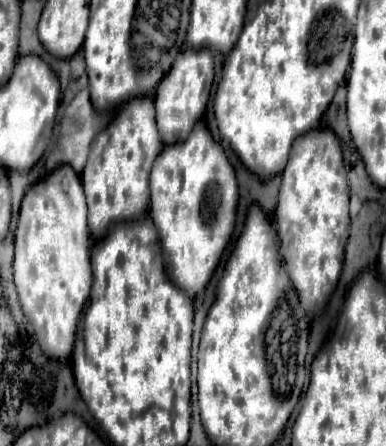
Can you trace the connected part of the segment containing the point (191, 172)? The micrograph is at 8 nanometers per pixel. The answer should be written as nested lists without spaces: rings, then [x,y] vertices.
[[[203,122],[181,146],[163,146],[151,170],[151,218],[159,232],[171,280],[191,296],[199,296],[233,234],[237,206],[235,172]]]

